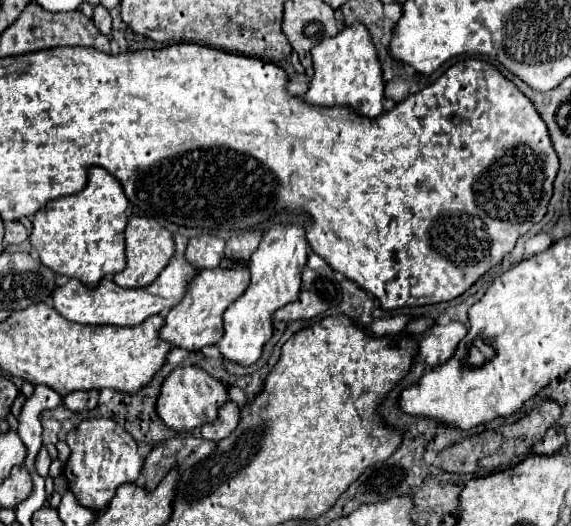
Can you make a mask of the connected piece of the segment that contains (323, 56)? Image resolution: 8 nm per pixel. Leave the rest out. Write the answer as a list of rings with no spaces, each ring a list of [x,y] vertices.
[[[365,24],[345,26],[337,36],[321,40],[311,50],[311,56],[315,74],[309,84],[309,92],[303,96],[307,102],[315,106],[349,106],[367,118],[375,118],[383,112],[383,70]]]

